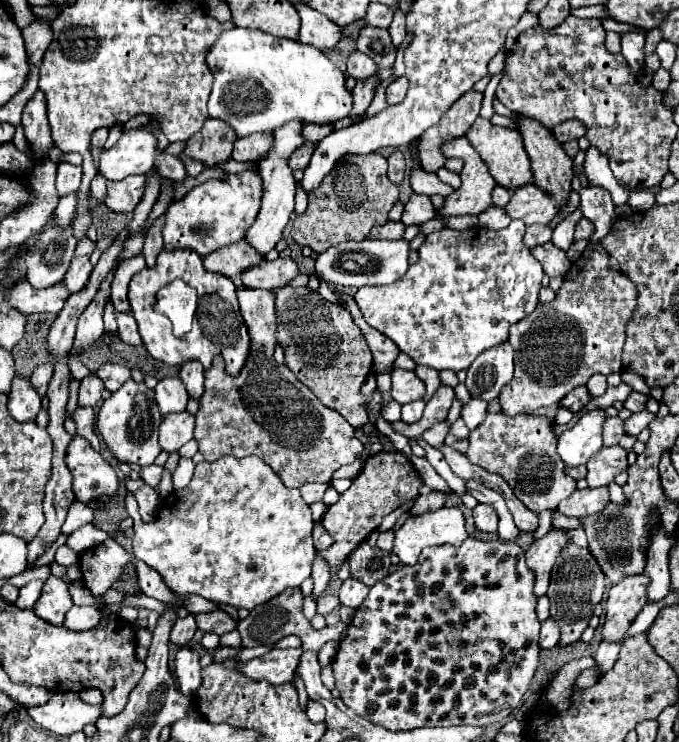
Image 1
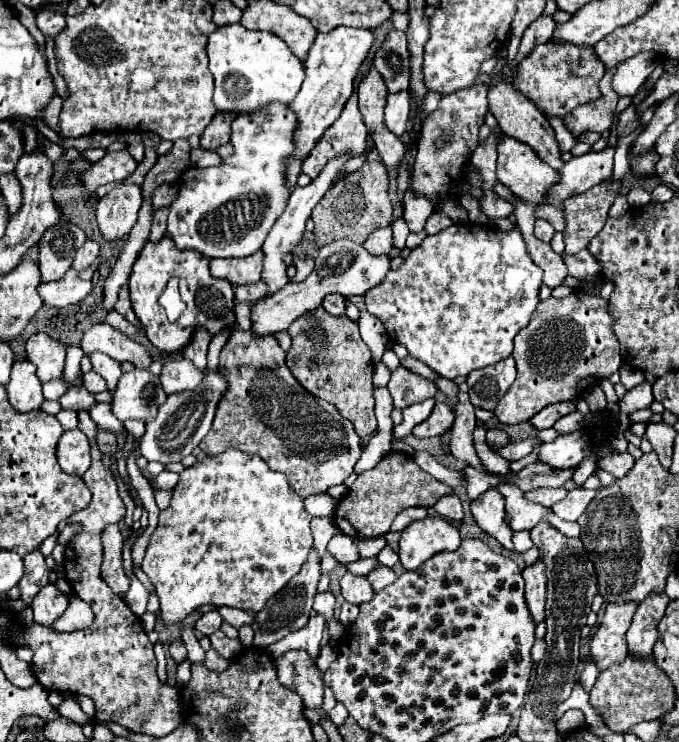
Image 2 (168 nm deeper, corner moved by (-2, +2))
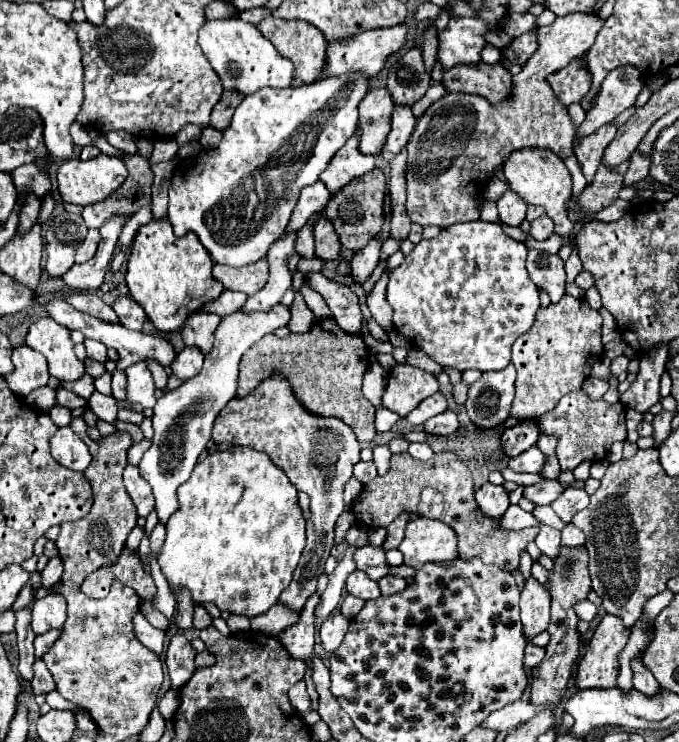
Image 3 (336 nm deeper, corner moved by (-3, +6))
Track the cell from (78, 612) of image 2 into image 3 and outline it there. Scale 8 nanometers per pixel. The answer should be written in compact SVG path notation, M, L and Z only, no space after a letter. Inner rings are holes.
M51 629L51 631L43 633L43 635L37 635L35 643L33 643L35 645L35 655L41 657L53 645L53 641L59 639L59 635L61 635L61 629Z

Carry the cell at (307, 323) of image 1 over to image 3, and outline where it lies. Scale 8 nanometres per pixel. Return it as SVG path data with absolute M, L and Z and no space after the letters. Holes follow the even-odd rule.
M331 317L319 319L305 333L289 333L283 339L267 334L259 343L255 343L241 357L237 397L251 393L267 375L273 373L273 369L277 369L291 381L295 397L301 405L317 415L341 417L355 431L357 439L367 443L377 435L375 407L361 393L361 381L369 363L369 347L361 335L343 331Z

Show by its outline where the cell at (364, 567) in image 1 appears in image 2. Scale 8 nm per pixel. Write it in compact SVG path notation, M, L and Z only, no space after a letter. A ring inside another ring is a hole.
M378 567L378 569L374 569L368 575L368 581L370 581L370 585L372 585L374 591L380 591L386 585L390 585L390 583L396 581L396 573L392 569L388 569L388 567Z

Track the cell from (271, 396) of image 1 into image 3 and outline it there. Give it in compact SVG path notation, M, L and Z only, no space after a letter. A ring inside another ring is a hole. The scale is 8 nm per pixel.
M271 373L247 397L233 397L219 413L213 427L213 441L229 445L247 445L267 453L269 459L287 473L297 491L311 497L311 517L307 519L307 545L293 573L291 585L281 593L279 605L299 613L305 601L315 593L317 579L333 547L333 527L345 511L343 487L351 479L353 467L359 463L359 441L347 423L339 417L319 417L299 405L297 397L283 373Z

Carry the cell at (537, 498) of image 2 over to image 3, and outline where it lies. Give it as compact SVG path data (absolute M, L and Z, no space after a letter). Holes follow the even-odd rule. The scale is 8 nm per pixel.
M555 479L555 481L545 481L545 483L539 483L539 485L533 485L533 487L525 487L523 497L529 499L529 501L533 501L535 505L549 505L563 491L565 491L565 487Z

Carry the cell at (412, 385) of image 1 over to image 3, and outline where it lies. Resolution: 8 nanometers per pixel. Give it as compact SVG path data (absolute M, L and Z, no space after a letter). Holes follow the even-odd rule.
M397 365L389 373L387 389L383 395L383 405L389 411L405 417L411 409L415 409L423 399L431 397L439 391L439 381L435 375L421 371L413 365Z

